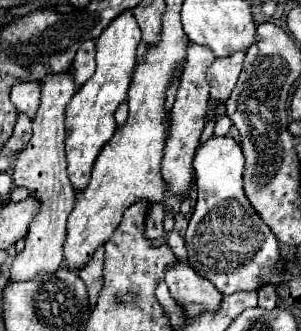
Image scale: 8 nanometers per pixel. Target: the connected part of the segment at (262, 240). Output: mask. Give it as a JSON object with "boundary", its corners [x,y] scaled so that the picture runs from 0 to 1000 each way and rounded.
{"boundary":[[[698,414],[651,456],[645,529],[658,601],[611,710],[625,795],[658,831],[718,861],[738,891],[857,879],[870,819],[930,801],[930,740],[811,589],[811,468],[797,438],[771,414]]]}

